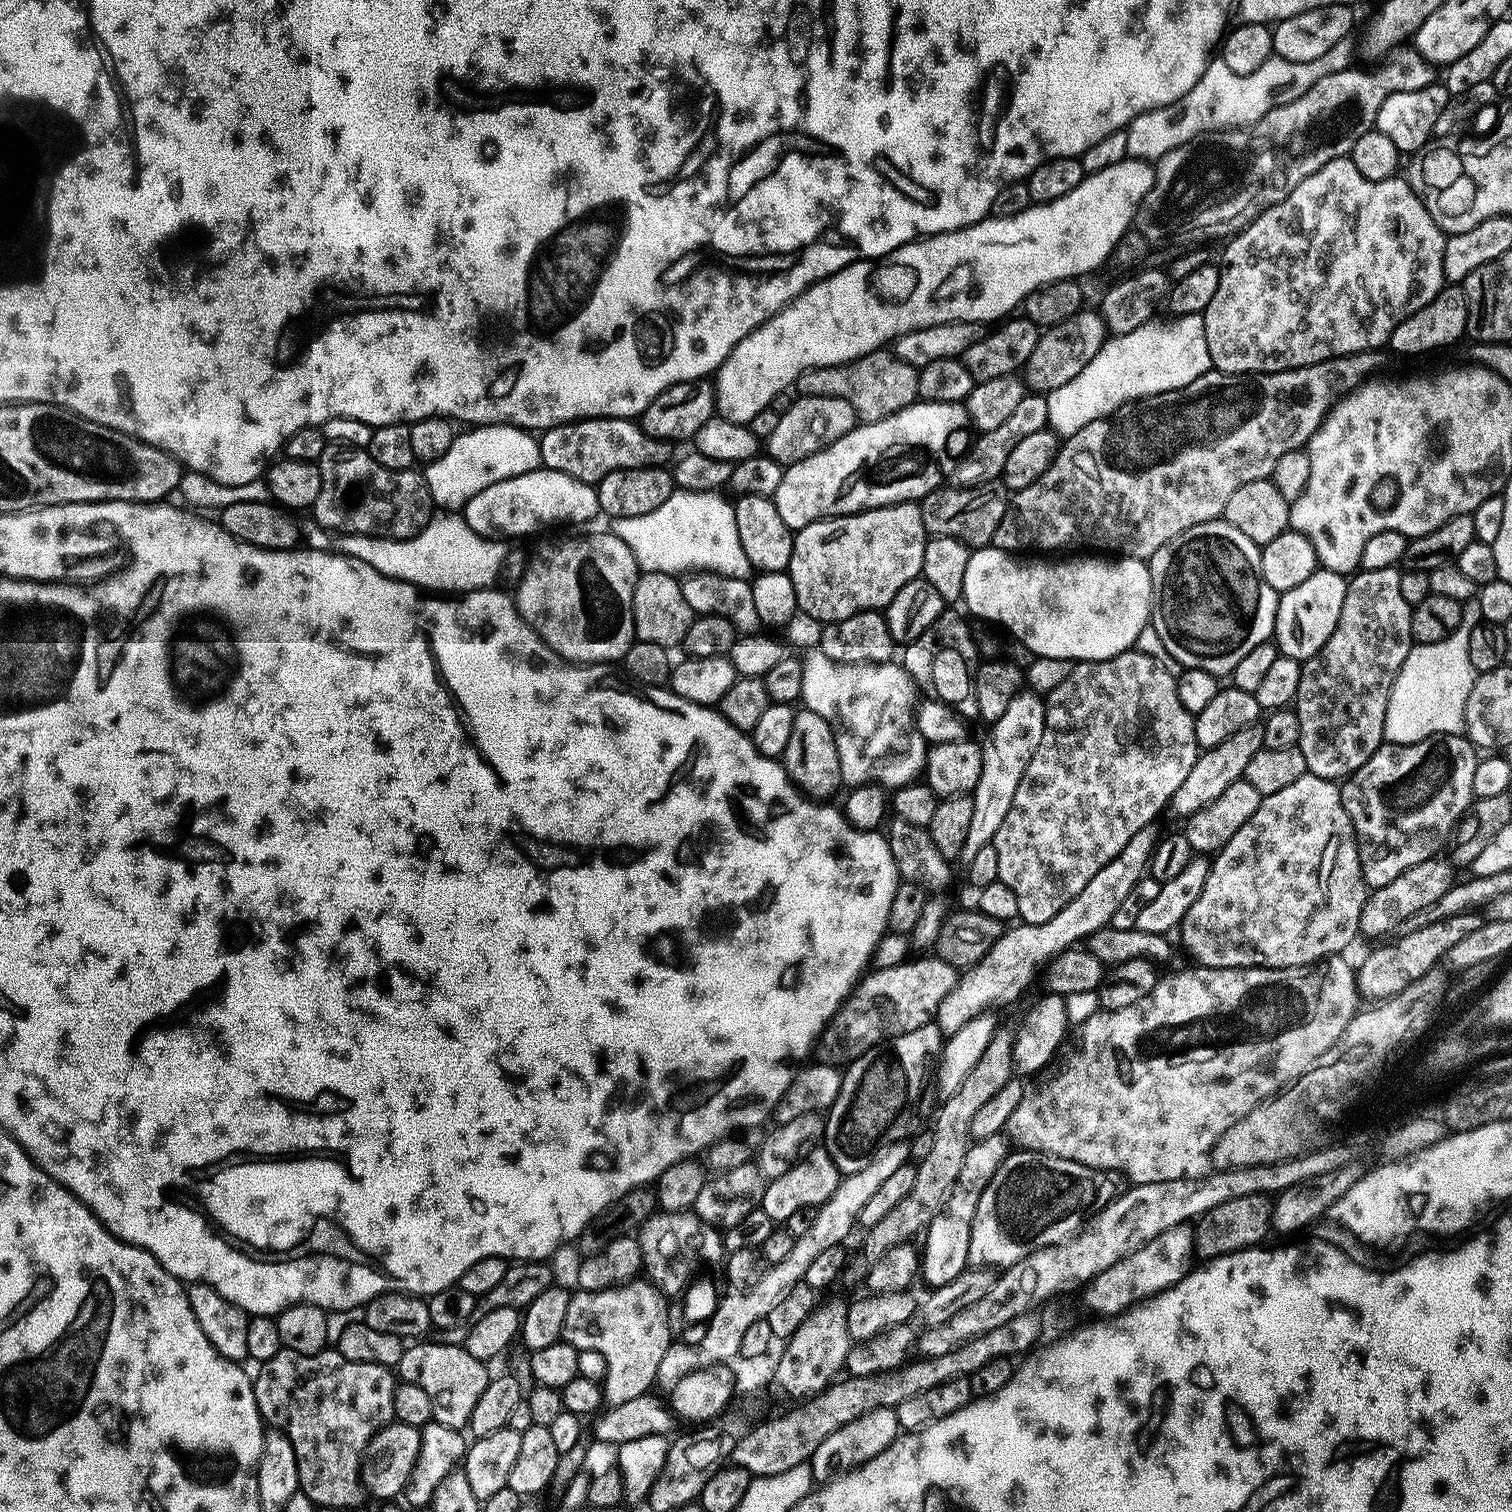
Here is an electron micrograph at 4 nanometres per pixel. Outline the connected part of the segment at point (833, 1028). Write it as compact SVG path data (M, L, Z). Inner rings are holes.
M935 955L924 957L925 960L909 958L898 966L869 971L852 989L842 1014L834 1016L824 1029L818 1042L819 1059L833 1066L847 1066L869 1046L933 1023L936 1011L956 986L958 970Z

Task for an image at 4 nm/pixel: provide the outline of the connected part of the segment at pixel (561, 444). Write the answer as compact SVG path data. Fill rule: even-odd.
M601 416L595 420L574 420L571 424L559 424L543 429L538 439L543 467L558 470L578 482L593 486L614 470L662 468L673 459L673 445L644 432L632 418Z

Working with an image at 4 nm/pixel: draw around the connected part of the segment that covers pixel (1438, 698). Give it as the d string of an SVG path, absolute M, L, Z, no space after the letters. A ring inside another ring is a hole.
M1475 598L1464 604L1464 617L1454 630L1442 642L1430 642L1429 644L1416 644L1410 650L1410 654L1404 659L1404 665L1392 683L1392 693L1386 706L1386 726L1384 727L1384 739L1390 744L1413 744L1419 740L1426 740L1430 736L1441 734L1460 734L1464 732L1464 707L1466 698L1470 698L1470 690L1474 686L1477 672L1470 666L1470 630L1475 624L1481 623L1480 607Z

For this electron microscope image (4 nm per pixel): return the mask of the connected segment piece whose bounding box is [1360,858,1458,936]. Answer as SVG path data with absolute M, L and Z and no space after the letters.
M1433 858L1426 862L1418 862L1418 866L1410 866L1410 870L1402 870L1394 882L1386 882L1386 886L1378 886L1371 889L1362 906L1362 918L1360 919L1360 932L1363 935L1376 936L1379 932L1388 932L1399 924L1405 925L1411 916L1417 916L1424 912L1446 894L1452 885L1457 883L1458 876L1452 873L1454 864L1451 859Z

